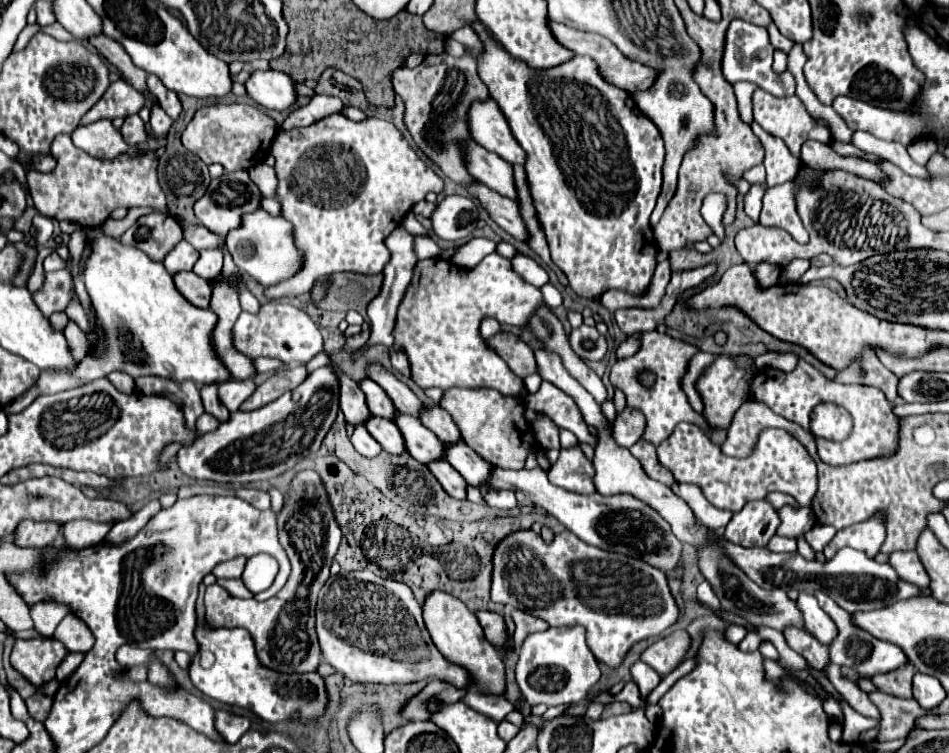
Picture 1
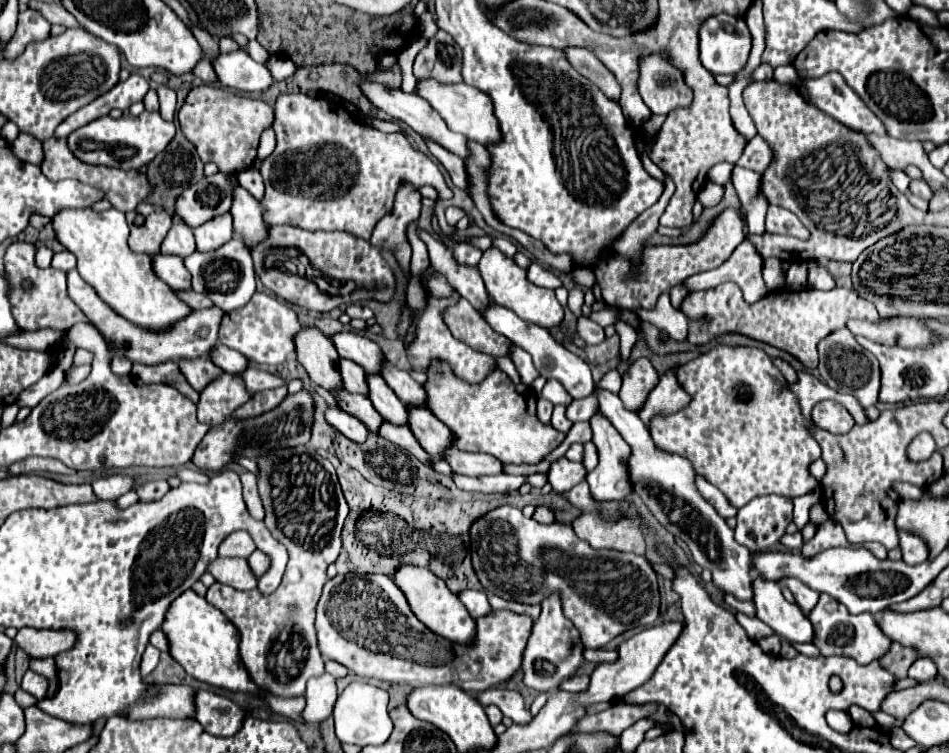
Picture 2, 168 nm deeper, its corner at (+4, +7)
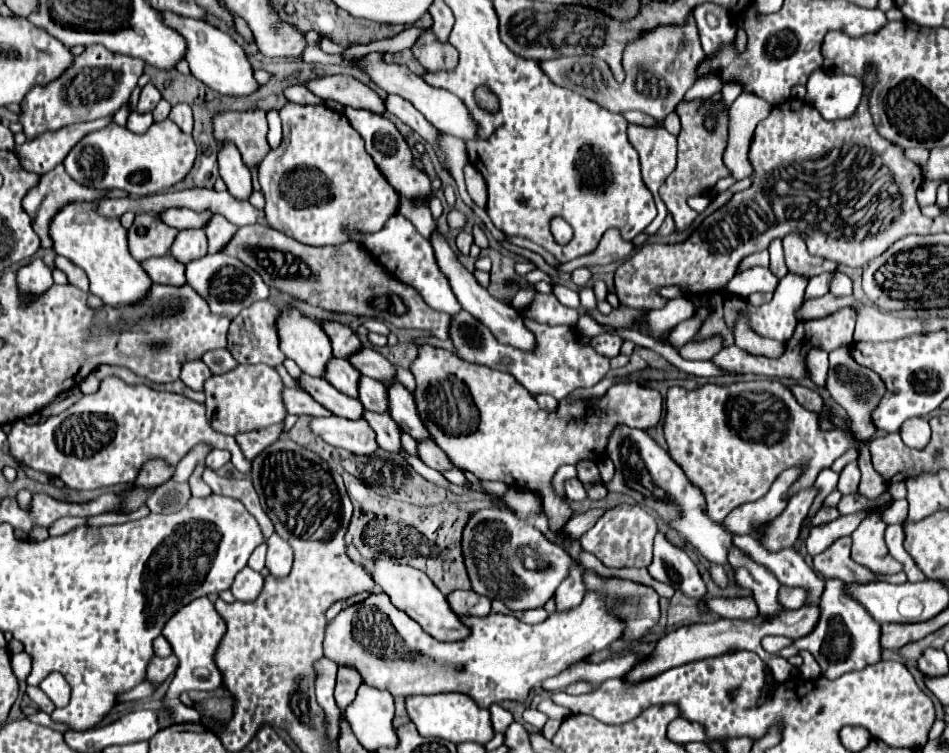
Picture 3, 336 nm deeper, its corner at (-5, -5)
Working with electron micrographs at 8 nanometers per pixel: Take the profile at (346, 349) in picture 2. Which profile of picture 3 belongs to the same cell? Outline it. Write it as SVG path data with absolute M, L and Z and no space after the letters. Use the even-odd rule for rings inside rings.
M322 322L322 328L332 342L332 350L336 358L348 360L348 356L356 354L356 350L362 350L360 338L348 326L342 326L338 322Z

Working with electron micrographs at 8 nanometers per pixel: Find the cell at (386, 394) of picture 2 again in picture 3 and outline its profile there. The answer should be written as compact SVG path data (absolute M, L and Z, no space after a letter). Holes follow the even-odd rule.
M362 376L360 378L360 386L358 386L358 400L364 404L366 410L384 414L388 412L388 388L380 382L376 382L374 378Z

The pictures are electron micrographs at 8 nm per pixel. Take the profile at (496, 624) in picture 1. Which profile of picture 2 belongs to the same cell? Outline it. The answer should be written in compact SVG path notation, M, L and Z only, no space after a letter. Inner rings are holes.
M461 590L457 594L457 598L463 602L463 606L469 610L471 618L479 618L479 616L485 616L489 614L491 606L487 602L487 596L479 590Z

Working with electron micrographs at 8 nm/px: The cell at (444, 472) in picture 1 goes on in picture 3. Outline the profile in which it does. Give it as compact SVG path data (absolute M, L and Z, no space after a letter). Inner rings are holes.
M364 412L364 420L372 426L376 432L376 442L386 452L402 452L402 428L392 422L390 414L376 414L376 412Z

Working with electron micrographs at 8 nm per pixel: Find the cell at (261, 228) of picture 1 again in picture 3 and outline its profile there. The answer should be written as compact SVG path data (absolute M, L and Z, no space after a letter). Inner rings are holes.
M224 144L218 152L218 166L220 166L220 176L228 186L228 192L234 198L248 200L252 194L252 178L250 170L240 158L240 152L236 150L234 144Z

